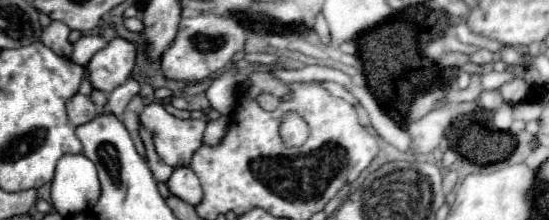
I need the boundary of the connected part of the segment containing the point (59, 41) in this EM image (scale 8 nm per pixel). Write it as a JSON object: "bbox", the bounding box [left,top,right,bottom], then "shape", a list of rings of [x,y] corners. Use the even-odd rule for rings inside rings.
{"bbox":[41,22,73,58],"shape":[[[51,22],[51,26],[47,26],[41,34],[41,42],[61,58],[71,58],[73,44],[69,42],[69,32],[69,26],[63,22]]]}

